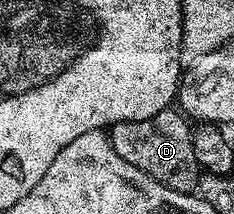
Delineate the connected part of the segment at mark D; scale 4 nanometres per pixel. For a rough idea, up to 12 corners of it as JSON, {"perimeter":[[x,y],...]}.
{"perimeter":[[175,108],[112,125],[115,154],[171,190],[199,184],[193,133]]}

